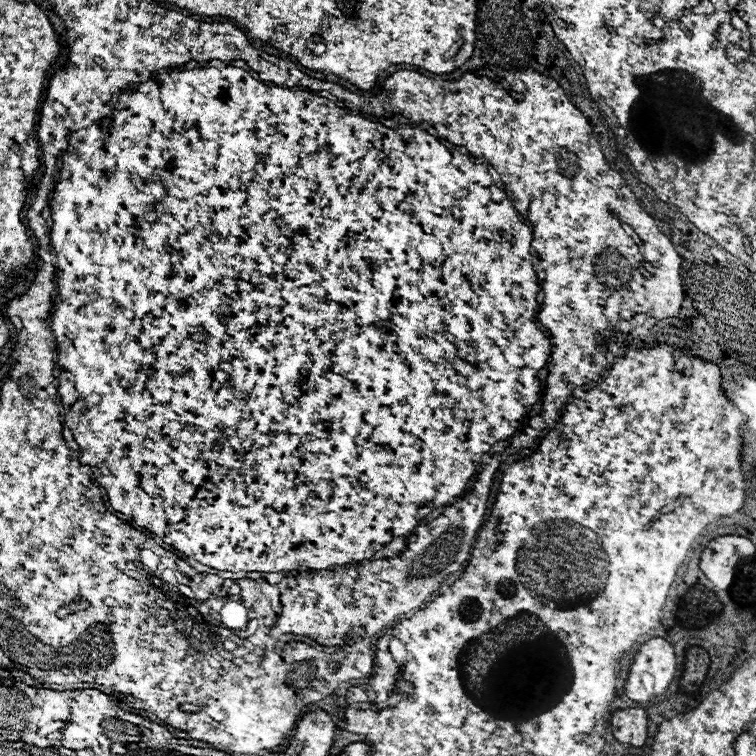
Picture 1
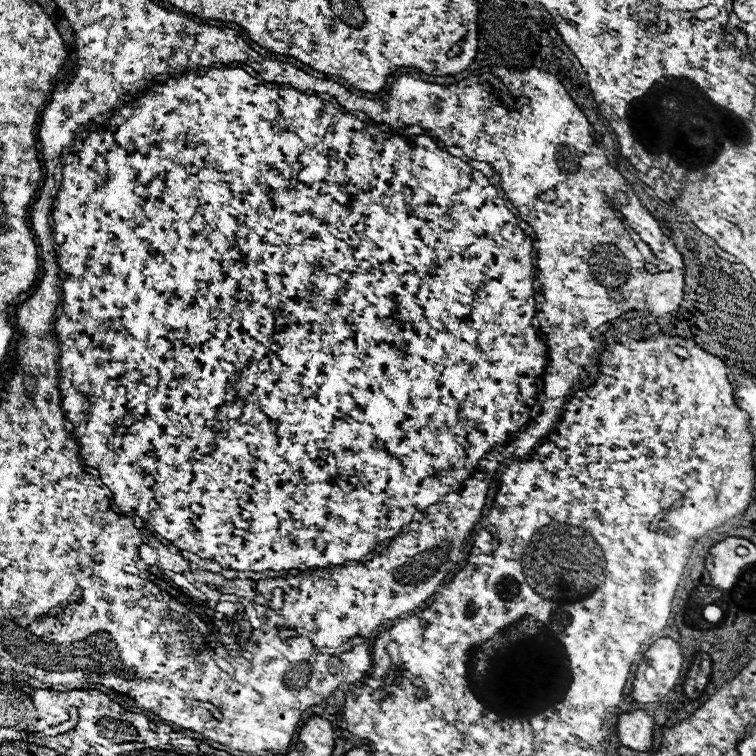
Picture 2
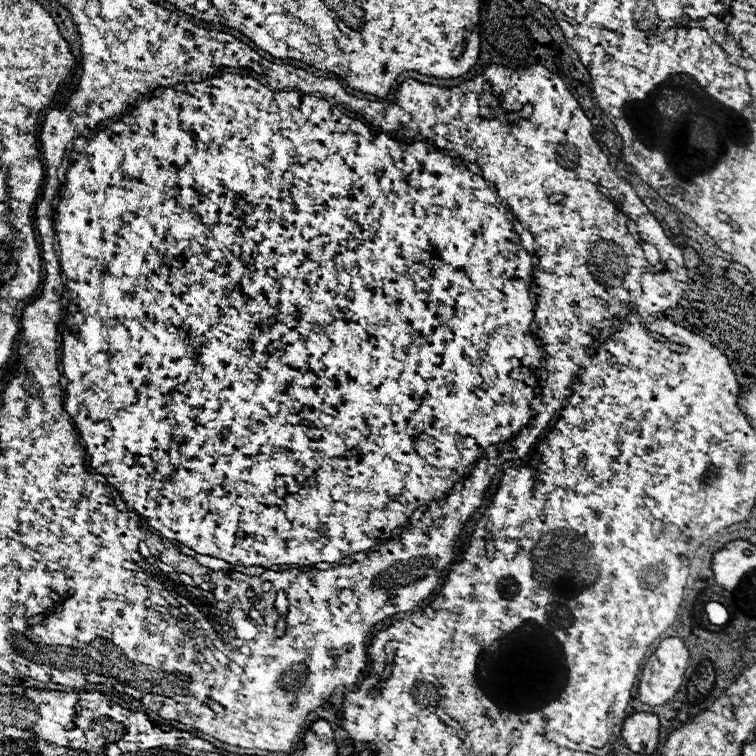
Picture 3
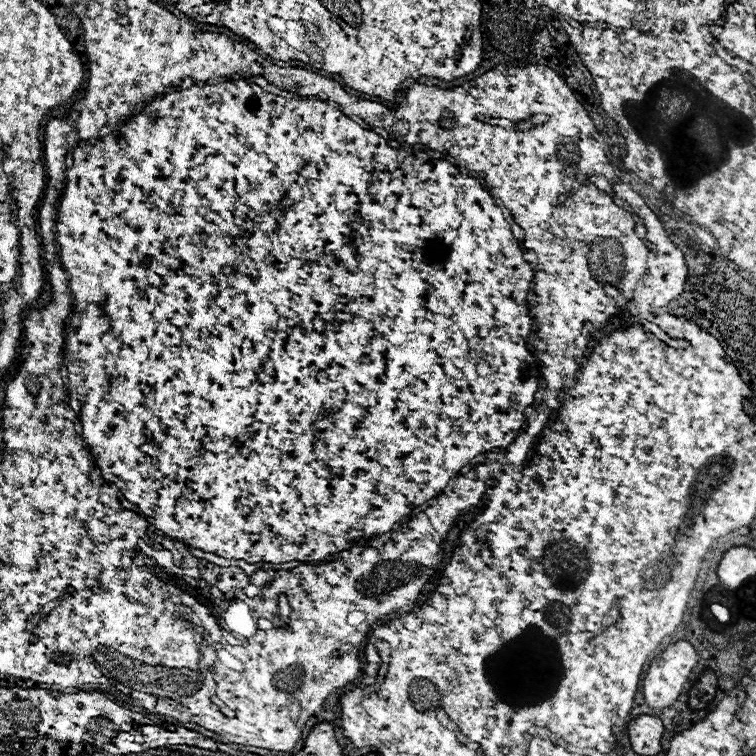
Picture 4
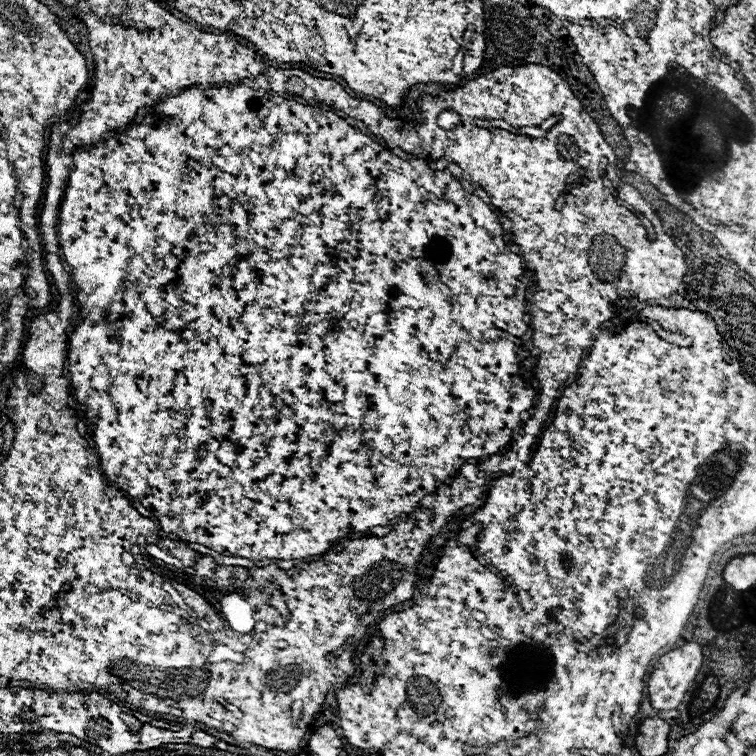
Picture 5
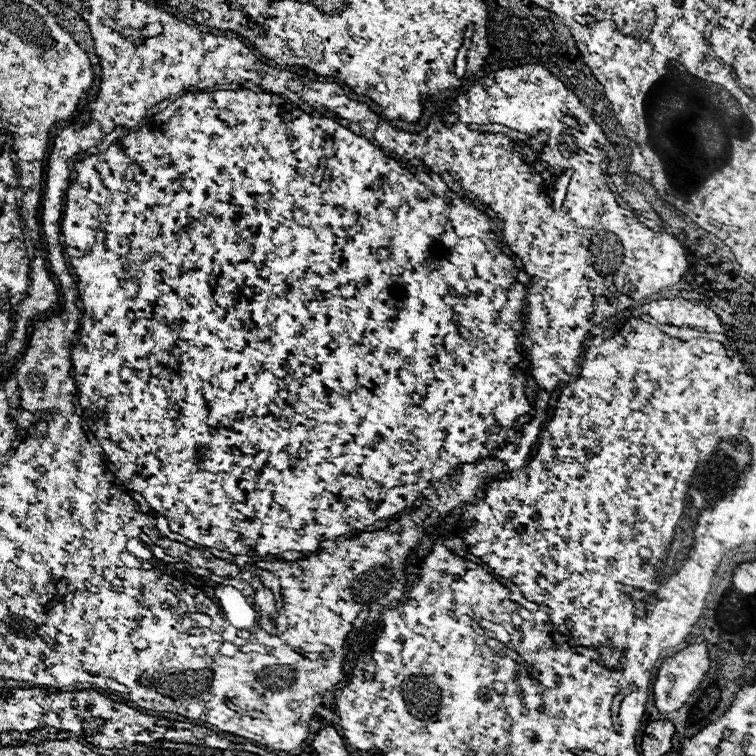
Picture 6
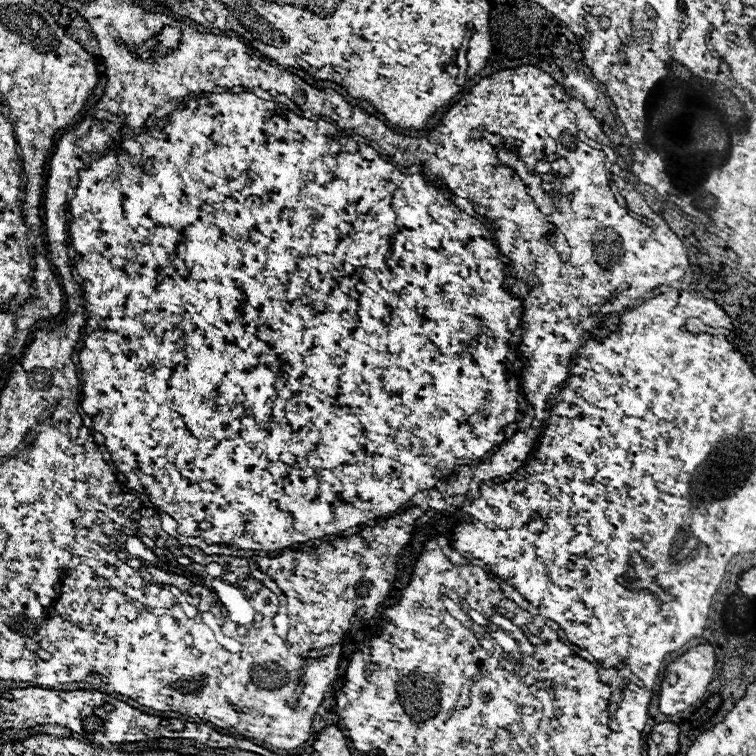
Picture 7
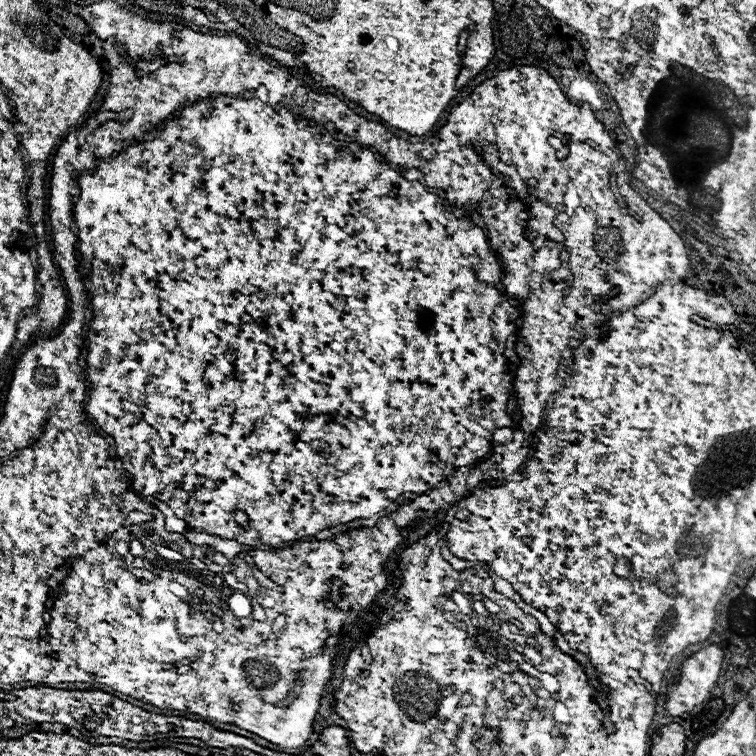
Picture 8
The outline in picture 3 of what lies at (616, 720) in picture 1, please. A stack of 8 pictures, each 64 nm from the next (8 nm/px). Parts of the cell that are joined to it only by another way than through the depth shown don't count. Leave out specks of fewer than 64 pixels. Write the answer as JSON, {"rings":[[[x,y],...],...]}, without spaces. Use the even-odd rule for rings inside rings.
{"rings":[[[636,712],[622,724],[622,740],[632,752],[652,754],[658,746],[658,728],[660,722],[654,714]]]}

